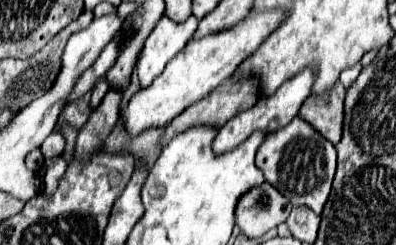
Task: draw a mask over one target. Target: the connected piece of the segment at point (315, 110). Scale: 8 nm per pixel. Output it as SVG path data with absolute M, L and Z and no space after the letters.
M336 82L330 94L322 94L318 98L308 96L300 108L300 116L306 122L310 122L332 144L338 144L342 136L344 94L346 94L346 88L340 82Z

